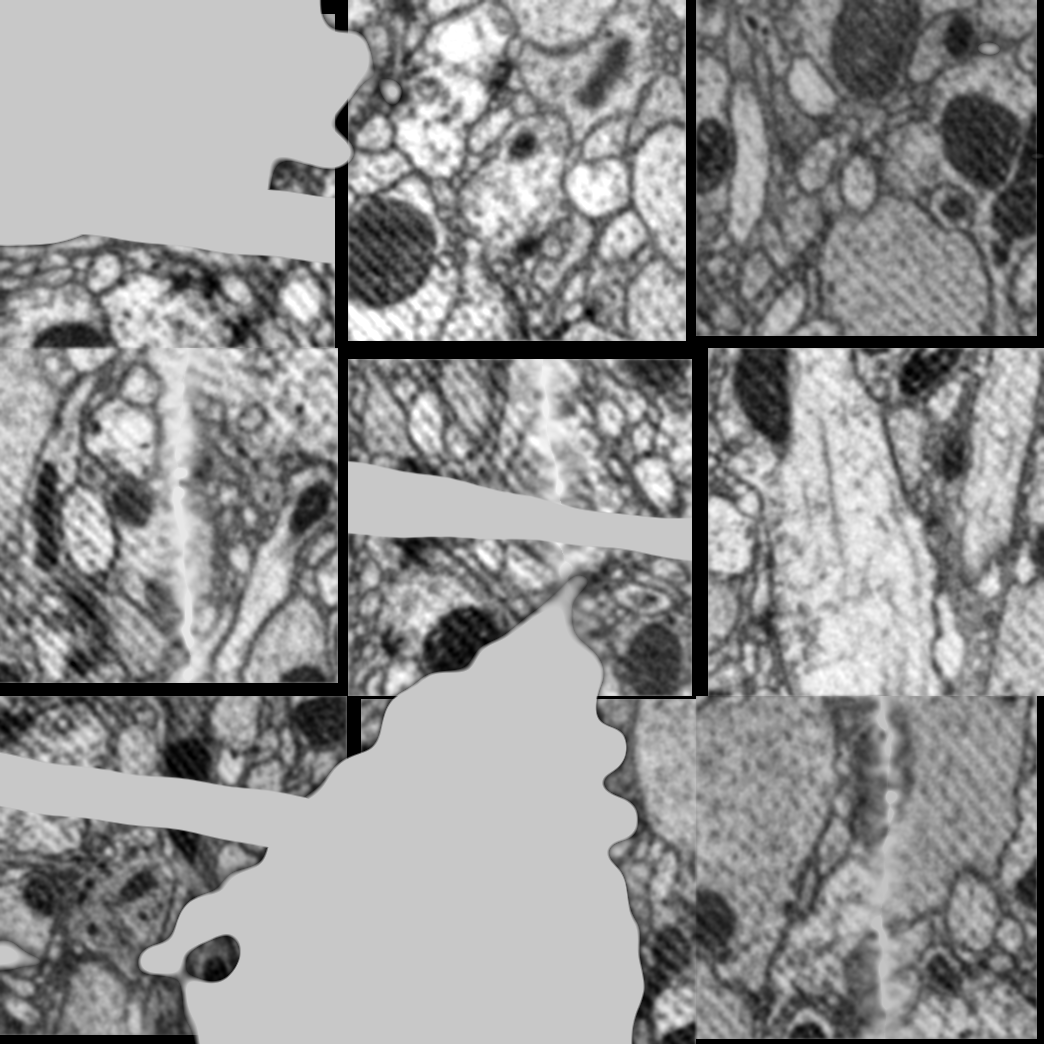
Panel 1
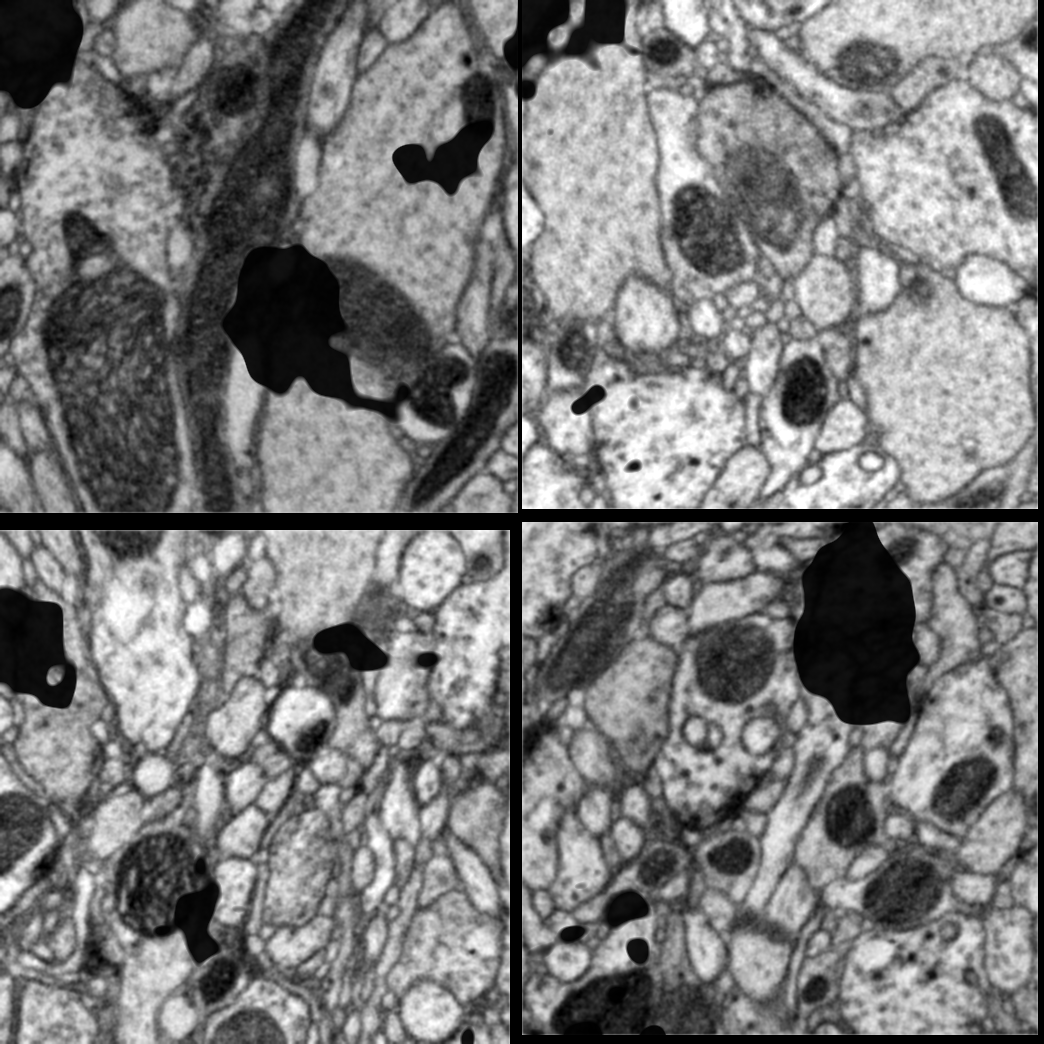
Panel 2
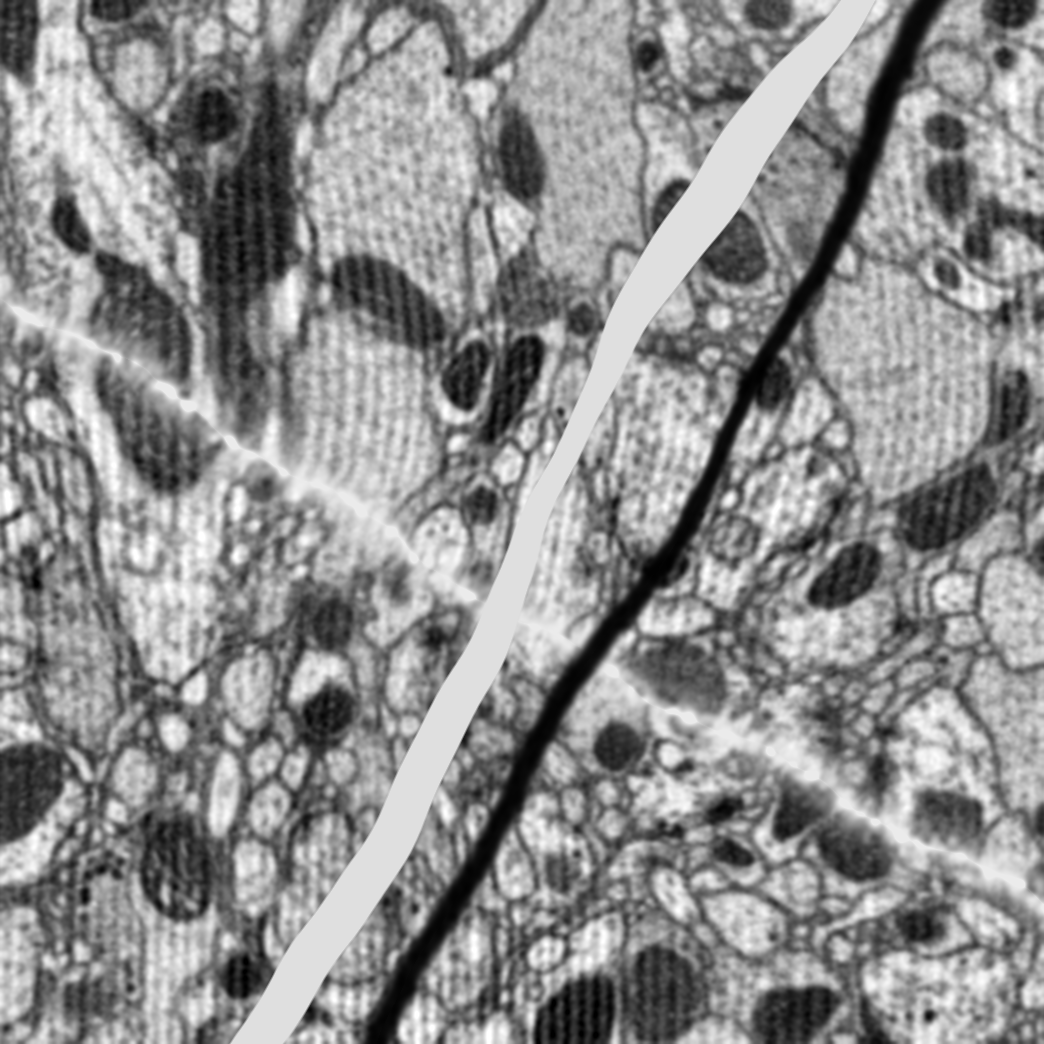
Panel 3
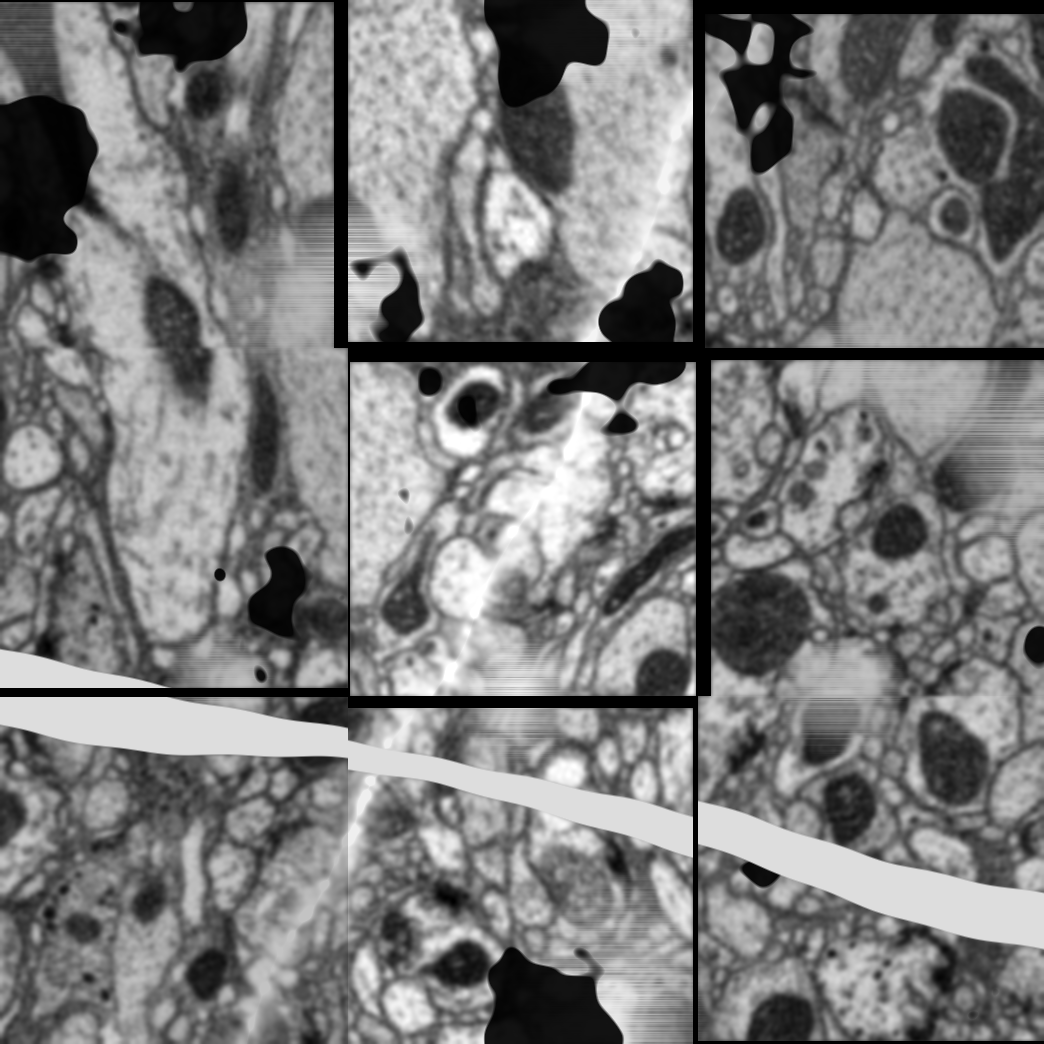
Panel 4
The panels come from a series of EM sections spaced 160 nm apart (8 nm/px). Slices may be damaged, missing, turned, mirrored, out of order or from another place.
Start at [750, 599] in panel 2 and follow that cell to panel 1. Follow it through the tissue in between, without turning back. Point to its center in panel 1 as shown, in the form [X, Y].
[368, 174]

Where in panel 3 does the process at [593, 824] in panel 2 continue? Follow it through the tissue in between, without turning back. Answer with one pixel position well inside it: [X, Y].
[574, 800]

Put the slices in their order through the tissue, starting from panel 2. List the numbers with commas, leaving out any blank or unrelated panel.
2, 3, 4, 1

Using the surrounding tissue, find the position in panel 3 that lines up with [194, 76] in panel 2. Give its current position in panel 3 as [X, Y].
[174, 90]

